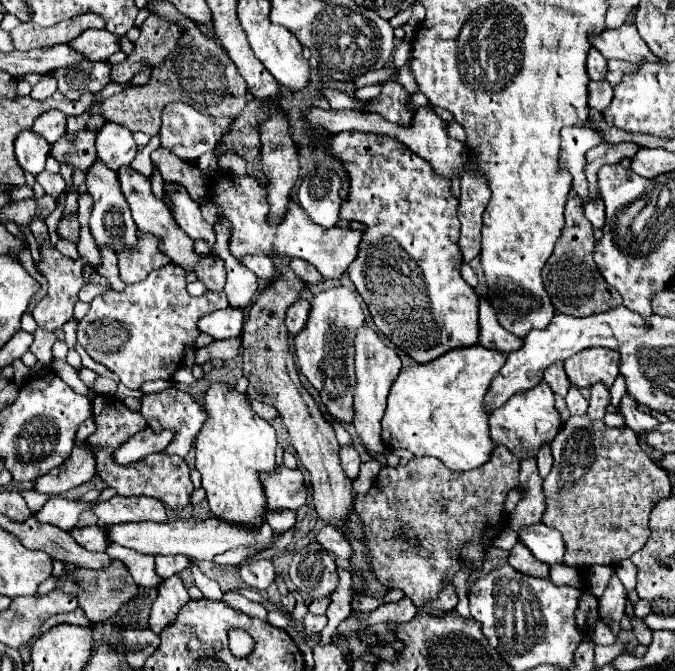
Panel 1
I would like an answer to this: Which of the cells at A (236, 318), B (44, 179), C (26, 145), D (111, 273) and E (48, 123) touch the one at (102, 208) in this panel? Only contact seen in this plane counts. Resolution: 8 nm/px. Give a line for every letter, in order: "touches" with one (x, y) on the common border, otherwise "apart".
A: apart
B: apart
C: apart
D: touches (110, 248)
E: apart

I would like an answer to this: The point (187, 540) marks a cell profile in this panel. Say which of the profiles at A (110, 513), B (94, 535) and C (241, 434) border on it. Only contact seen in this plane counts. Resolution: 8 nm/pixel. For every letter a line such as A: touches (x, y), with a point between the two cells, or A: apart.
A: touches (131, 522)
B: touches (104, 534)
C: touches (237, 525)

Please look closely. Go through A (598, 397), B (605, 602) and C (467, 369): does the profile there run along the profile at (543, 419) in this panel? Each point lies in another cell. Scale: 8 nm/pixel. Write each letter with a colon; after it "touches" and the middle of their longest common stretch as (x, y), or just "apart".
A: apart
B: apart
C: touches (489, 431)

